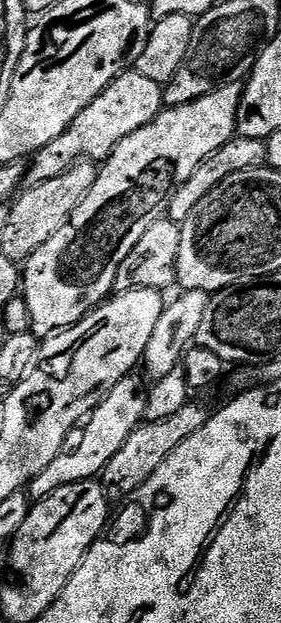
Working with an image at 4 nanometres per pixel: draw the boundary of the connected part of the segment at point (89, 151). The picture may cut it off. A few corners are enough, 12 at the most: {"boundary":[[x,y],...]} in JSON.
{"boundary":[[134,68],[31,155],[27,185],[108,158],[163,109]]}

